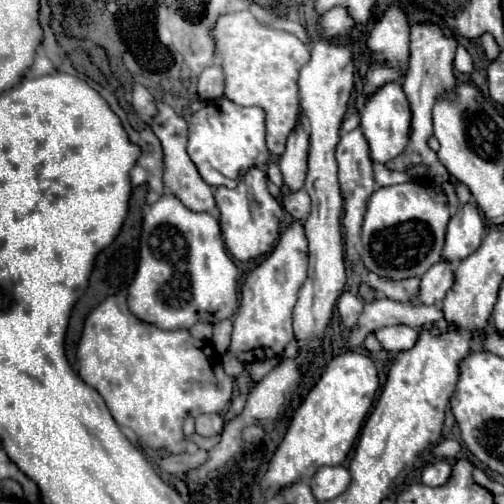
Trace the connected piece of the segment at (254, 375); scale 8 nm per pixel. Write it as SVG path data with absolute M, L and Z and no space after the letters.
M270 358L268 362L254 362L254 364L248 364L248 366L246 366L246 374L250 376L252 384L256 384L256 382L260 382L278 362L280 362L280 358Z

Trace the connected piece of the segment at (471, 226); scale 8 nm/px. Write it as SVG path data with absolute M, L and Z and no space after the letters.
M464 204L460 210L456 210L448 222L446 228L446 242L442 248L442 260L446 262L460 262L468 254L472 254L484 236L484 222L478 214L478 208L474 204Z

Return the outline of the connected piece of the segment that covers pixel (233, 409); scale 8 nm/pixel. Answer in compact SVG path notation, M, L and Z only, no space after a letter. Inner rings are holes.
M236 394L236 396L232 398L232 406L230 406L228 414L226 414L226 420L232 420L236 414L242 412L242 408L244 408L244 404L246 404L246 398L248 398L248 394Z

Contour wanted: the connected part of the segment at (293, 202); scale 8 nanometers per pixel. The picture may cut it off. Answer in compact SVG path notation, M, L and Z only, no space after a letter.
M304 190L286 192L282 196L282 206L294 220L306 220L306 216L310 214L310 198Z

